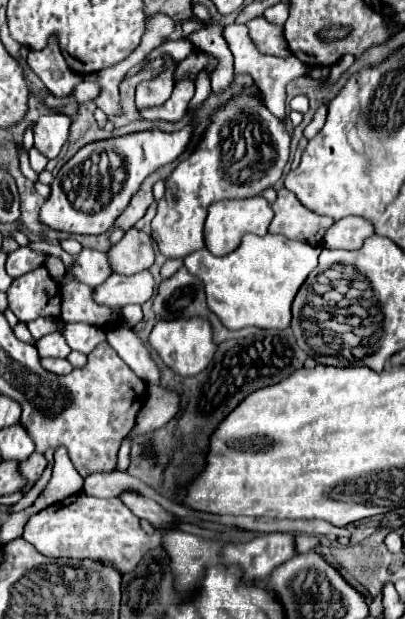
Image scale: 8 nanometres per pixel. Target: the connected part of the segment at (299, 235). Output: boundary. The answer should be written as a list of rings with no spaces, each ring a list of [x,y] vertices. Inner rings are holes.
[[[288,189],[278,191],[278,199],[272,203],[274,219],[270,223],[270,233],[280,233],[288,239],[300,239],[308,245],[322,245],[322,237],[334,219],[326,215],[312,213],[306,209],[294,193]]]

